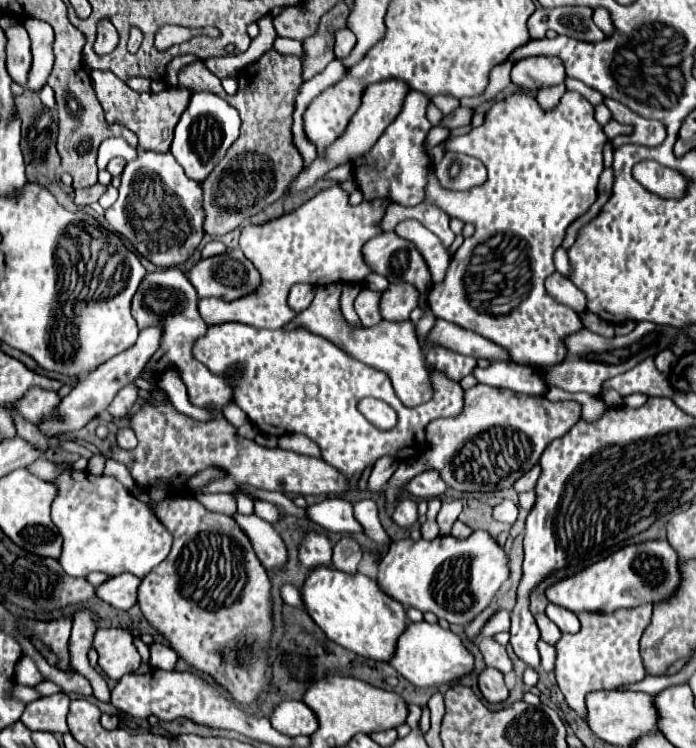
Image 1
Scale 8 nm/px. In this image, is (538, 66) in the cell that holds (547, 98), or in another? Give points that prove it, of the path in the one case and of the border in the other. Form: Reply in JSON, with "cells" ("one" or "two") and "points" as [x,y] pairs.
{"cells":"two","points":[[536,94],[537,91],[540,91],[545,87],[550,87],[553,85],[564,83]]}

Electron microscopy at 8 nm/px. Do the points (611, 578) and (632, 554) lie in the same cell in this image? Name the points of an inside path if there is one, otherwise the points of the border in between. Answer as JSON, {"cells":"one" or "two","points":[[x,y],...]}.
{"cells":"one","points":[[620,567]]}

